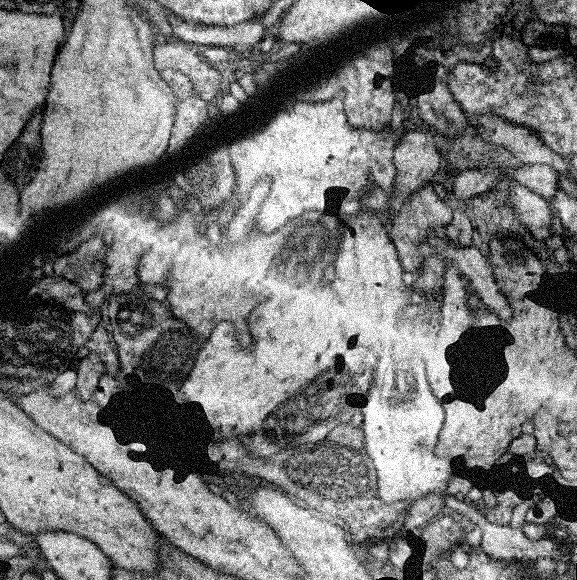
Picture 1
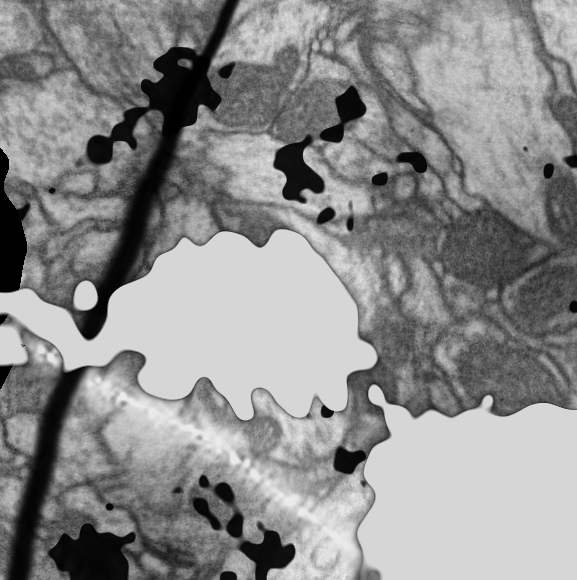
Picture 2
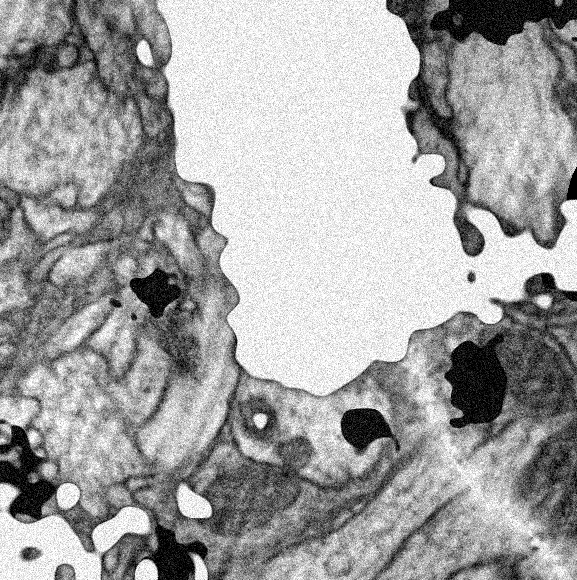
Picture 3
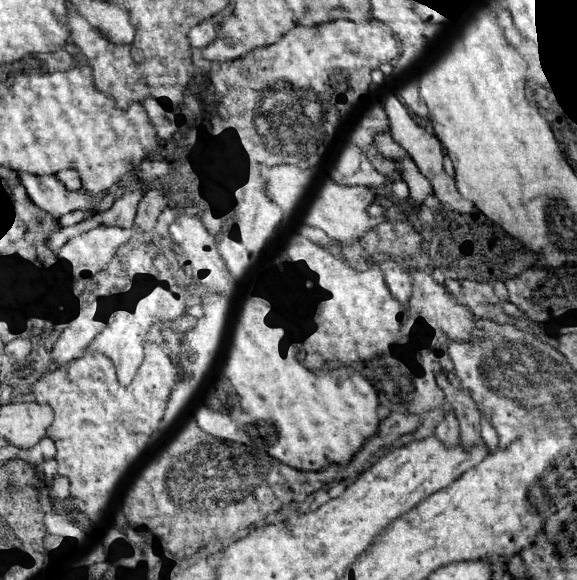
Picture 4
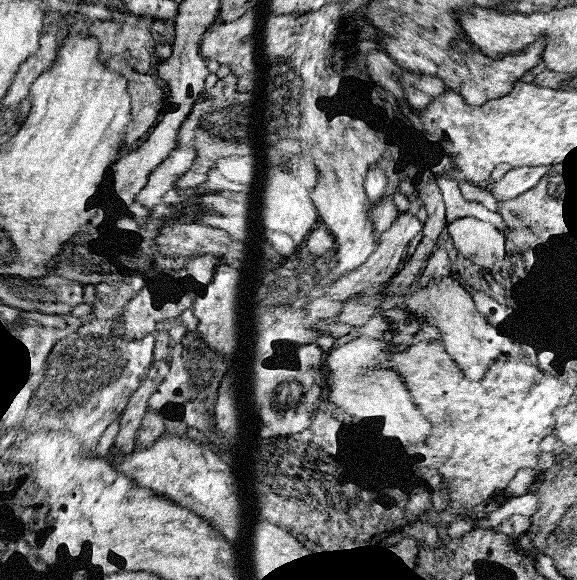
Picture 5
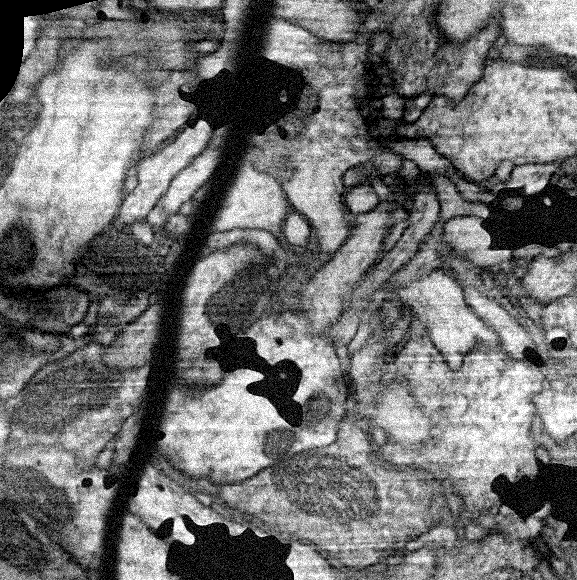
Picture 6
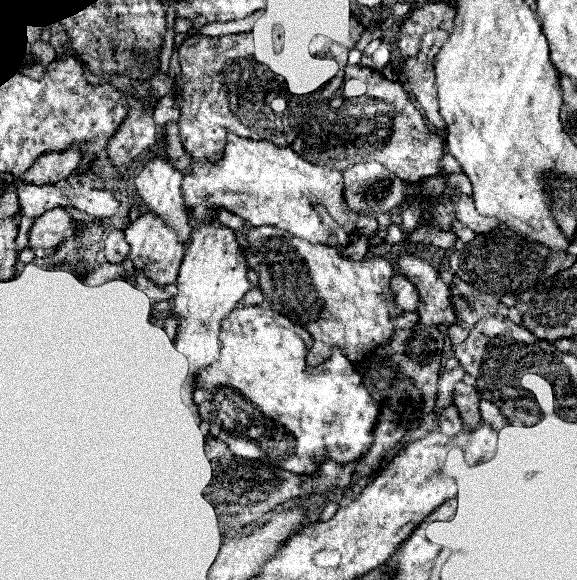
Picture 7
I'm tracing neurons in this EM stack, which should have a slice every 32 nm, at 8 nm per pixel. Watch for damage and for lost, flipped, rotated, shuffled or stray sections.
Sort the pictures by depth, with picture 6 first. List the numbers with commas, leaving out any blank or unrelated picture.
6, 5, 4, 3, 2, 7, 1

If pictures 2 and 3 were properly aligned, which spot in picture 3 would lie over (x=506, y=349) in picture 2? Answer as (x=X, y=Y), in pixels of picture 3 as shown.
(x=512, y=332)

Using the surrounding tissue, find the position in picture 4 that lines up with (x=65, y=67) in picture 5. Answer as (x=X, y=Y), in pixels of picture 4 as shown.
(x=487, y=42)

